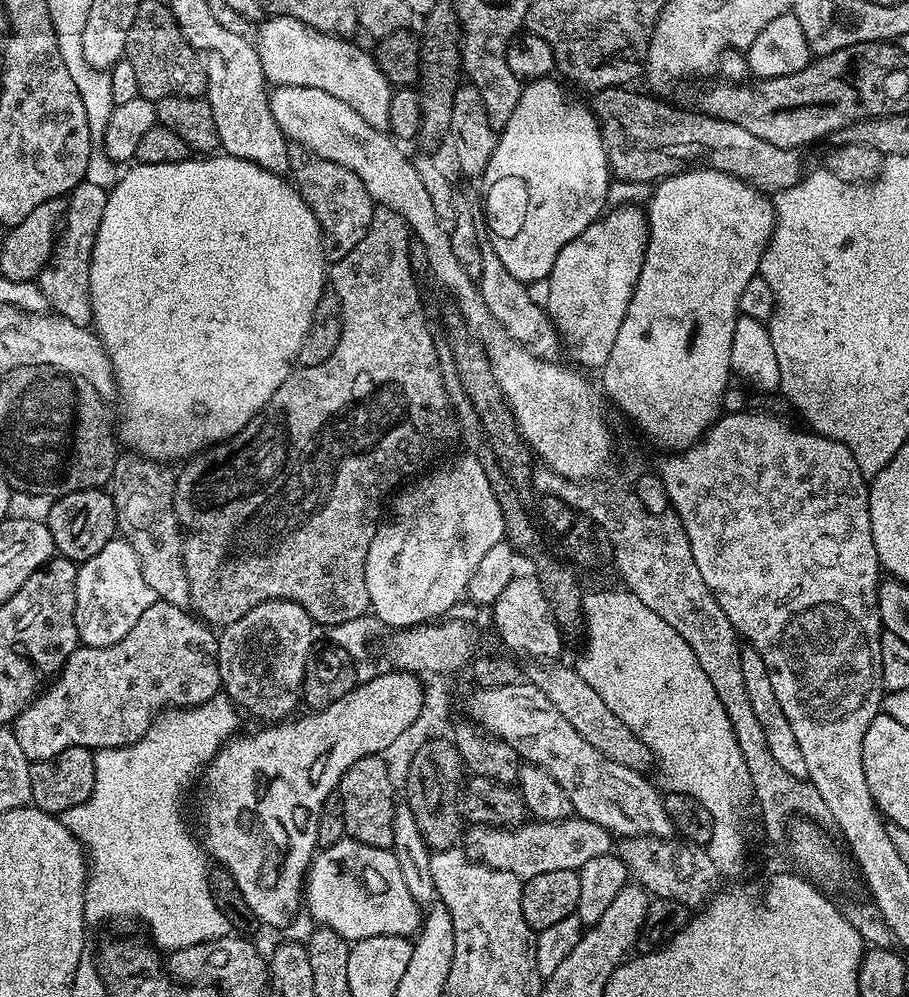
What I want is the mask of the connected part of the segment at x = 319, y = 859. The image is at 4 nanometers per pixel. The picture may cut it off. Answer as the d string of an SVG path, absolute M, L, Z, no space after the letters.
M347 838L329 848L320 848L313 856L312 863L308 865L302 900L306 912L308 908L317 925L336 931L347 942L382 934L408 936L408 904L410 908L418 908L406 888L398 859L391 850L366 846Z

